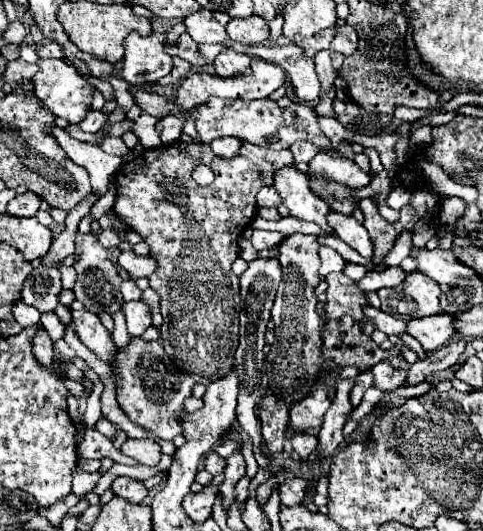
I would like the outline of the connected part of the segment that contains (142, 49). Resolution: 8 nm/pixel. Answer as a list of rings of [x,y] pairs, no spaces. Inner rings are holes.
[[[131,32],[123,46],[123,74],[131,84],[153,84],[171,72],[171,58],[163,52],[165,34],[141,38]]]

